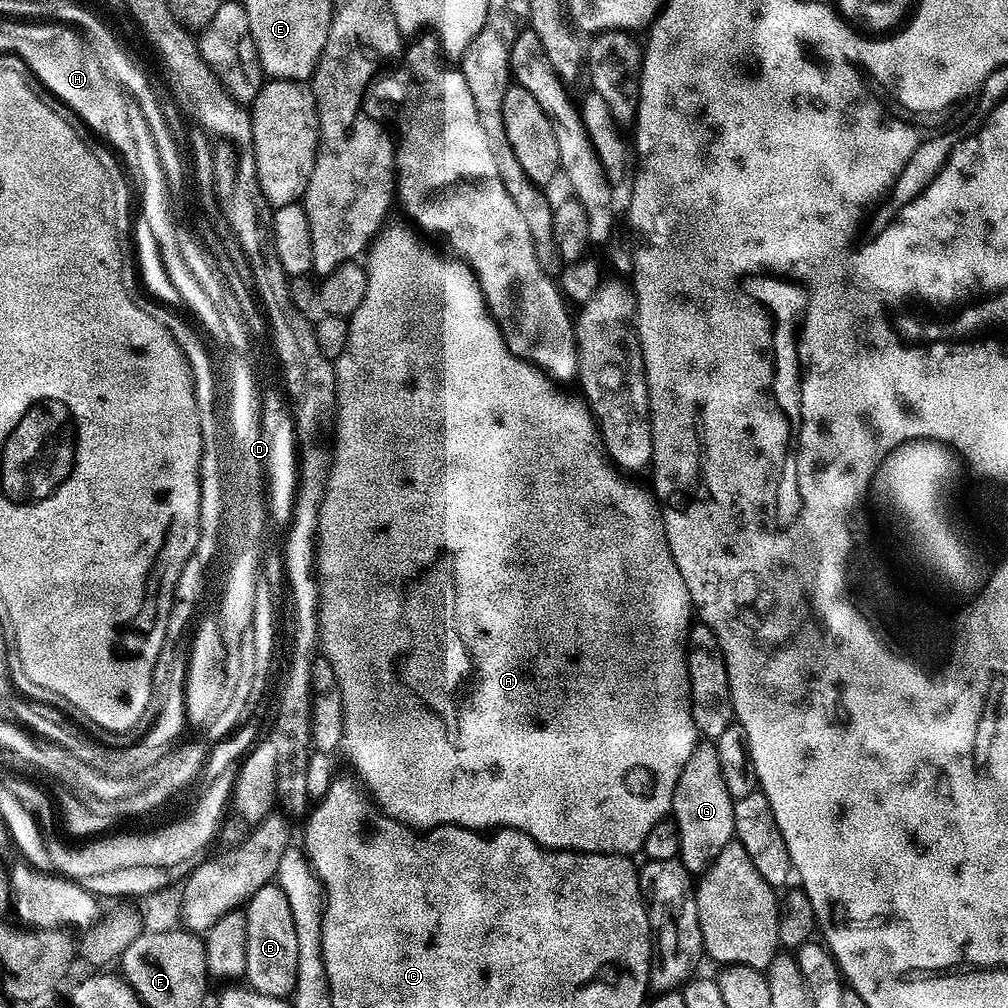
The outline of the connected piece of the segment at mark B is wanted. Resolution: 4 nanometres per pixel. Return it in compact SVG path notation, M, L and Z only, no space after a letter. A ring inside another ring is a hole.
M269 882L246 901L246 950L244 951L244 976L247 987L258 994L287 997L296 984L298 960L298 940L295 937L294 917L290 915L290 902L286 902L286 894L282 894L280 885Z

